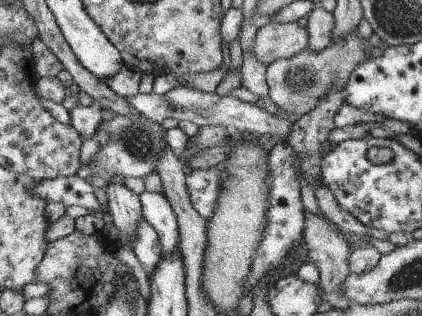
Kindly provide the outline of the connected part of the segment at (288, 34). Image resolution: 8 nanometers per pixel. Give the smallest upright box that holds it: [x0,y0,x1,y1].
[252,22,308,66]

